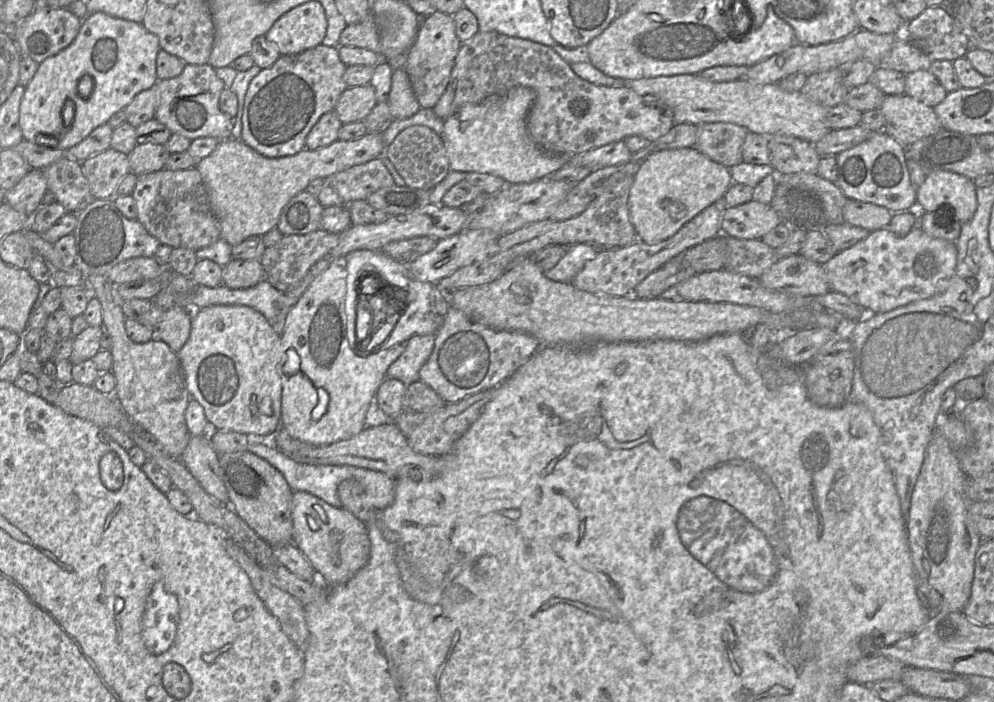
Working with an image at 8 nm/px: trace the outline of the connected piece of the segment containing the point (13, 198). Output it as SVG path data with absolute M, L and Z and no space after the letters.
M31 169L14 187L5 191L4 201L15 210L32 215L40 206L47 180L41 169Z

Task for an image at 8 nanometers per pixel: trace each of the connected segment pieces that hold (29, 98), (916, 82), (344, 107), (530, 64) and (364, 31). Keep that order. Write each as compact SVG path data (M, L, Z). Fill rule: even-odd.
M87 11L86 18L81 20L81 28L74 41L68 47L61 50L58 54L48 57L41 62L34 77L25 87L25 92L19 109L19 125L23 138L29 142L35 143L35 138L38 134L48 135L48 138L49 136L54 136L58 138L58 145L56 147L47 148L68 150L84 140L98 126L106 124L111 116L116 112L124 110L138 93L150 89L158 82L156 73L156 59L158 52L160 51L160 44L156 35L147 31L141 23L115 18L103 12L88 14Z
M918 70L906 74L904 94L933 108L945 99L947 91L928 70Z
M369 83L363 86L347 87L340 95L334 111L342 124L363 121L376 106L375 90Z
M495 31L490 32L477 32L470 40L463 42L459 49L458 55L455 60L454 67L450 75L450 81L444 91L443 95L433 107L435 114L445 121L449 116L455 113L461 106L465 104L478 104L484 101L485 99L494 96L494 95L504 95L509 90L516 87L528 87L533 89L536 92L536 99L528 113L527 117L527 129L532 140L538 145L541 149L557 154L565 155L576 155L588 150L605 146L609 143L623 141L623 139L629 136L641 136L648 140L649 142L654 142L659 139L661 136L665 135L671 128L673 128L674 123L671 118L663 115L663 113L657 107L649 107L644 103L643 97L639 96L634 90L628 87L614 88L614 87L605 87L598 86L592 83L589 83L580 77L578 77L572 70L571 65L564 61L552 48L532 42L527 39L509 37L507 35L500 34Z
M372 13L360 23L347 25L340 35L339 44L369 49L380 55L379 33Z

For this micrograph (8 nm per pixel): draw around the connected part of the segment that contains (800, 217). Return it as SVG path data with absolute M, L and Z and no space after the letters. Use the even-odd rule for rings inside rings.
M797 172L776 174L776 185L770 202L782 223L791 228L819 230L826 225L844 223L843 207L847 197L834 183L817 174Z

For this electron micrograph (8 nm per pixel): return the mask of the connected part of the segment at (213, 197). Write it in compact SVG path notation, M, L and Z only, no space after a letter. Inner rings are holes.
M366 133L357 140L337 140L316 150L304 148L291 156L270 158L261 155L241 139L229 138L220 141L217 148L209 156L200 159L196 168L202 176L211 210L220 224L221 238L234 247L250 236L263 236L277 227L285 205L291 198L306 190L312 180L316 178L328 179L337 172L376 159L385 153L386 148L382 134Z

